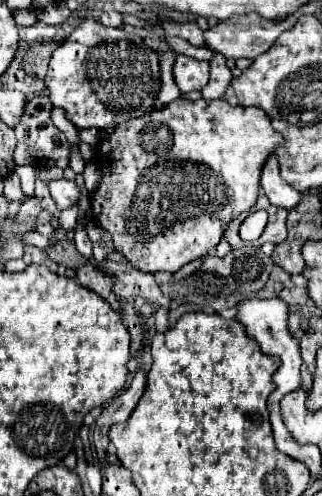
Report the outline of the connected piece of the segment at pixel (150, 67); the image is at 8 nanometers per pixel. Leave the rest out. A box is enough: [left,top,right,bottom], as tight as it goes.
[45,19,159,129]

